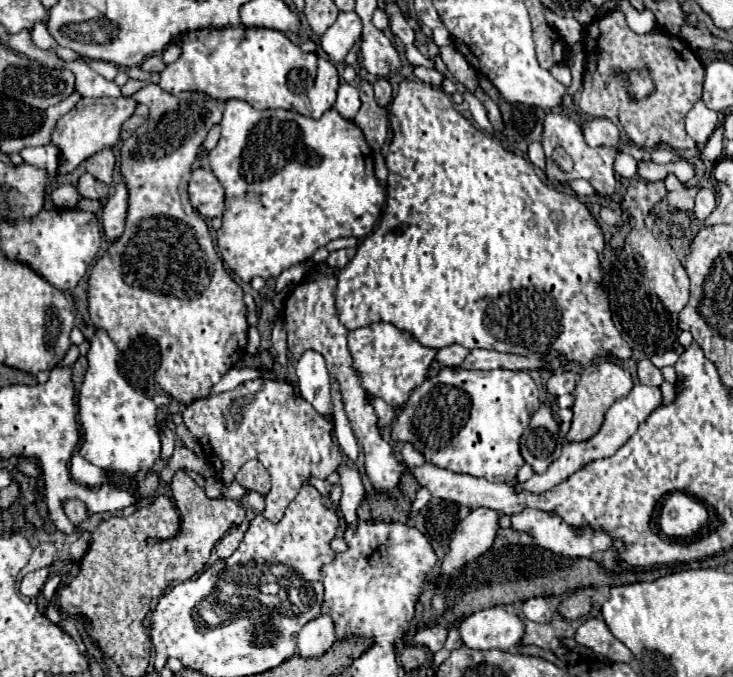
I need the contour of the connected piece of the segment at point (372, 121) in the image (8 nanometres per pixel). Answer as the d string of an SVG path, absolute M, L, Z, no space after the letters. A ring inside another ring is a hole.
M364 81L360 85L360 101L362 101L362 107L360 107L354 123L362 129L370 149L378 151L384 145L386 137L388 137L388 115L386 115L386 109L382 109L376 103L372 85L368 81Z

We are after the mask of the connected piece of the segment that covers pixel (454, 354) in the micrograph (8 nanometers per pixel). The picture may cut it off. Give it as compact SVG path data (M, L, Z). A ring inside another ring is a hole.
M448 345L448 347L444 347L444 349L438 351L436 361L440 365L446 365L446 367L458 367L468 357L468 353L470 351L464 345Z

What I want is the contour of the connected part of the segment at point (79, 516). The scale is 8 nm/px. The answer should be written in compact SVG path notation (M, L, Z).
M68 499L68 501L64 501L62 509L64 509L66 517L68 517L74 525L82 525L82 523L90 517L86 505L84 505L82 501L78 501L78 499Z

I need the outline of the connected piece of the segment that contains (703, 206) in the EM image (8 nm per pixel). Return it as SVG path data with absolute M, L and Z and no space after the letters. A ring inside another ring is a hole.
M702 187L700 193L696 195L696 207L694 207L694 215L700 223L704 223L708 219L708 215L714 211L716 207L716 193L708 187Z

